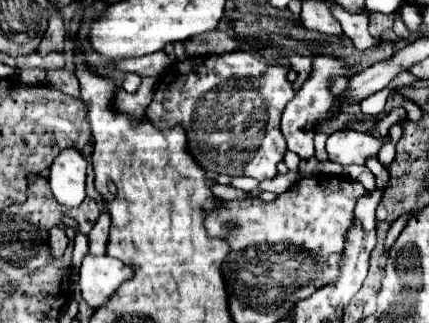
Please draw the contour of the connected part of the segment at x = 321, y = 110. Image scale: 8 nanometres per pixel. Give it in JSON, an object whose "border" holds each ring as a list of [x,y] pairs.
{"border":[[[316,55],[312,59],[314,71],[310,75],[310,79],[300,87],[300,91],[294,95],[294,99],[286,105],[284,113],[282,113],[282,121],[280,121],[280,129],[286,137],[288,149],[298,153],[302,159],[310,159],[314,155],[314,125],[318,121],[322,121],[328,115],[336,115],[340,105],[338,105],[338,97],[332,93],[332,81],[336,77],[346,77],[350,79],[350,67],[352,63],[348,63],[344,57],[326,57],[326,55]]]}

